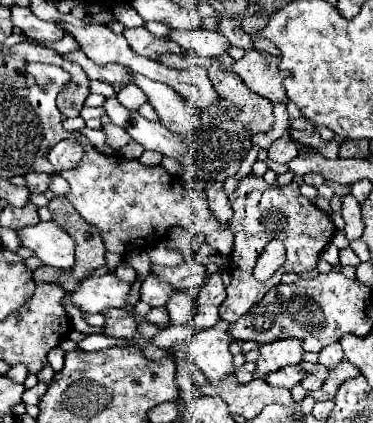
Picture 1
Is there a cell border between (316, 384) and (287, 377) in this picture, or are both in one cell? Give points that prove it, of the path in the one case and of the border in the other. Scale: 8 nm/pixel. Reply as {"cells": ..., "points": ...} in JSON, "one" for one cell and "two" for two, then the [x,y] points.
{"cells":"two","points":[[299,365],[301,367],[304,367],[304,370],[306,370],[307,372],[307,376],[304,378],[304,380],[301,381],[301,384]]}

